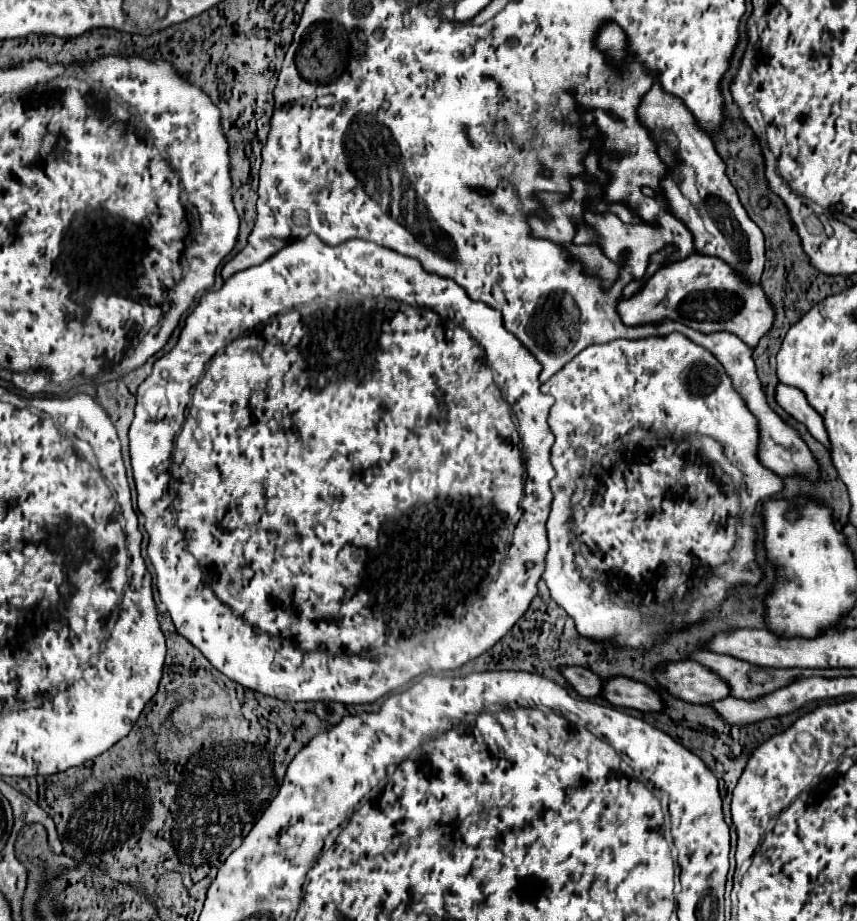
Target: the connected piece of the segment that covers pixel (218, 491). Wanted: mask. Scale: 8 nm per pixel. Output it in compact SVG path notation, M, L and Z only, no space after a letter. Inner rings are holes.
M309 235L309 237L305 237L305 239L301 239L301 241L295 241L295 243L289 243L289 245L285 245L285 249L281 249L281 251L279 251L279 253L275 253L275 255L273 255L273 257L269 257L269 259L267 259L267 261L265 261L265 263L261 263L261 265L257 265L257 267L249 267L249 269L247 269L247 271L241 271L241 273L235 273L235 275L233 275L233 277L229 277L229 279L227 279L227 281L225 281L225 283L223 283L223 287L221 287L221 289L219 289L219 291L211 291L211 293L207 293L207 295L203 295L203 297L201 297L201 301L199 301L199 305L197 305L197 307L195 307L195 311L193 311L193 313L191 313L191 315L189 315L189 317L187 317L187 321L185 321L185 327L183 327L183 331L181 331L181 337L179 337L179 343L177 343L177 347L175 347L175 349L173 349L173 351L169 351L169 353L167 353L167 355L163 355L163 357L161 357L161 359L157 359L157 361L155 361L155 365L153 365L153 373L151 373L151 377L149 377L149 379L147 379L147 381L145 381L145 383L143 383L143 385L141 385L141 387L139 387L139 391L137 391L137 399L139 399L139 401L137 401L137 409L135 409L135 419L133 419L133 423L131 423L131 429L129 429L129 443L131 443L131 467L133 467L133 475L135 475L135 485L137 485L137 495L139 495L139 499L137 499L137 505L139 505L139 511L141 511L141 513L143 513L143 517L145 517L145 531L147 531L147 535L149 535L149 543L147 543L147 555L149 555L149 559L151 559L151 565L153 565L153 569L155 569L155 575L157 575L157 589L159 589L159 595L161 595L161 601L163 601L163 605L165 605L165 607L167 607L167 611L169 611L169 615L171 615L171 619L173 619L173 623L175 623L175 627L177 627L177 631L179 631L179 633L181 633L181 635L183 635L183 637L185 637L185 639L189 639L189 641L191 641L191 643L193 643L193 645L195 645L195 647L197 647L197 649L199 649L199 651L201 651L201 653L203 653L203 655L205 655L205 657L207 657L207 659L209 659L209 661L211 661L211 665L213 665L213 667L215 667L215 669L219 669L219 671L221 671L221 673L225 673L225 675L227 675L227 677L229 677L229 679L233 679L233 681L237 681L237 683L241 683L241 685L243 685L243 687L249 687L249 689L253 689L253 691L259 691L259 693L263 693L263 695L269 695L269 697L277 697L277 699L281 699L281 701L339 701L339 703L347 703L347 705L357 705L357 703L371 703L371 701L377 701L377 699L379 699L379 697L383 697L383 695L387 695L387 694L388 694L388 693L389 693L389 692L391 692L391 691L393 691L393 692L399 692L399 687L403 687L403 685L407 685L407 683L409 683L409 684L411 684L411 683L415 683L415 681L417 681L417 679L418 679L418 680L419 680L419 676L420 676L420 675L425 675L425 674L427 674L427 675L431 675L431 674L432 674L432 675L433 675L433 673L434 673L434 672L437 672L437 671L453 671L453 670L455 670L455 669L457 669L457 667L461 667L461 665L465 665L465 663L467 663L467 661L471 661L471 659L475 659L475 657L479 657L479 655L483 655L483 653L485 653L485 651L489 651L489 649L491 649L491 647L493 647L493 645L495 645L495 643L497 643L497 641L499 641L499 639L501 639L501 637L503 637L503 635L505 635L505 633L507 633L507 631L509 631L509 629L511 629L511 627L513 627L513 625L515 625L515 623L517 623L517 621L519 621L519 617L521 617L521 615L523 615L523 613L525 613L525 611L527 611L527 607L529 607L529 603L531 603L531 601L533 601L533 597L535 597L535 595L537 595L537 581L539 581L539 579L541 579L541 573L543 573L543 565L545 565L545 553L547 553L547 529L545 529L545 523L547 523L547 517L549 517L549 507L551 507L551 497L553 497L553 495L551 495L551 487L549 487L549 481L551 481L551 479L553 479L553 477L555 477L555 469L553 469L553 465L551 465L551 461L549 461L549 451L551 451L551 445L553 445L553 441L555 441L555 437L553 437L553 433L551 433L551 429L549 429L549 425L547 425L547 415L549 415L549 409L551 409L551 405L553 405L553 397L547 397L547 395L543 395L543 393L541 393L541 391L539 391L539 379L537 379L537 377L539 377L539 371L541 371L541 363L539 363L539 361L537 361L537 359L535 359L535 357L533 357L533 355L531 355L531 353L529 353L529 351L527 351L527 349L525 349L525 347L523 347L523 345L521 345L521 341L519 341L519 339L517 339L517 337L515 337L515 335L511 335L511 333L509 333L509 331L507 331L507 329L505 329L505 327L503 327L503 319L501 319L501 313L499 313L499 311L497 311L497 309L493 309L493 307L489 307L489 305L485 305L485 303L477 303L477 301L471 301L471 299L469 299L469 295L467 295L467 293L465 293L465 291L463 291L463 289L461 289L461 287L459 287L459 285L457 285L457 283L455 283L455 281L451 281L451 279L445 279L445 277L441 277L441 275L435 275L435 273L427 273L427 271L425 271L425 269L423 269L423 267L421 267L421 263L419 263L419 261L417 261L417 259L411 259L411 257L405 257L405 255L399 255L399 253L395 253L395 251L391 251L391 249L385 249L385 247L379 247L379 245L375 245L375 243L369 243L369 241L359 241L359 239L351 239L351 241L347 241L347 243L341 243L341 245L337 245L337 247L331 247L331 245L327 245L327 243L323 243L323 241L321 241L321 239L319 239L319 237L317 237L317 235ZM225 329L243 329L243 331L245 331L245 335L241 335L241 337L237 337L237 339L233 339L233 341L231 341L231 343L229 343L229 345L227 345L227 347L225 347ZM169 481L171 481L171 487L173 487L173 491L175 491L175 497L173 497L173 503L171 503L171 495L169 495ZM521 497L523 497L523 515L521 515L521 519L519 519L519 501L521 501ZM487 585L489 585L489 593L487 593L487 595L483 595L483 597L481 597L481 599L477 599L477 601L475 601L475 603L473 603L473 605L471 605L471 607L469 607L469 611L467 611L467 613L465 613L465 615L463 615L463 619L461 619L461 621L457 621L457 623L455 623L455 625L453 625L453 627L451 627L451 629L449 629L449 631L445 631L445 633L443 633L443 635L441 635L441 637L437 637L437 639L425 639L425 637L423 637L423 633L425 633L425 627L423 627L423 625L433 625L433 621L437 621L437 615L439 615L439 609L449 609L449 589L485 589L485 587L487 587ZM399 639L401 639L401 647L403 647L403 645L405 645L405 639L425 639L425 641L423 641L423 643L421 643L421 645L415 645L415 647L411 647L411 649L405 649L405 651L395 651L395 653L391 653L391 655L387 655L387 653L389 653L389 651L391 651L391 649L397 649L397 641L399 641Z

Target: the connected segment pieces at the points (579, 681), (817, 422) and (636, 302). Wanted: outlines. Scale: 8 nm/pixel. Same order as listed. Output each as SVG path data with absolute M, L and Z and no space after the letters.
M561 667L561 673L577 689L577 693L587 699L603 693L603 679L585 667Z
M779 383L779 385L777 385L777 403L779 403L789 415L793 415L797 421L805 423L807 429L811 431L811 435L831 451L829 437L827 437L827 433L825 433L823 417L819 417L819 413L809 405L809 401L807 401L807 397L805 397L803 391L799 391L797 387Z
M701 253L689 255L683 261L659 269L643 283L639 293L619 303L619 315L625 325L673 319L701 333L729 331L743 339L749 347L755 347L775 321L775 309L769 305L769 297L765 297L761 285L751 285L743 277L737 277L737 273L719 261L719 257Z

